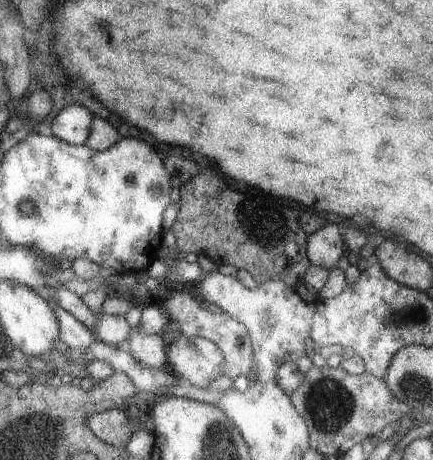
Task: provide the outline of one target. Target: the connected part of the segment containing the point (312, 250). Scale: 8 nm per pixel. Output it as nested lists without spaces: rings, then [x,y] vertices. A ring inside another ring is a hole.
[[[327,223],[307,236],[305,255],[310,265],[322,268],[336,267],[338,259],[346,255],[342,235],[335,223]]]

